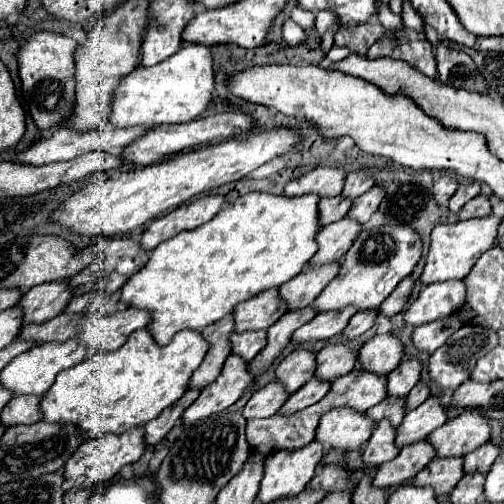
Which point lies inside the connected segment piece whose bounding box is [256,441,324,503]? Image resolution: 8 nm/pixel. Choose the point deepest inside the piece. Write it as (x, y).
(286, 473)

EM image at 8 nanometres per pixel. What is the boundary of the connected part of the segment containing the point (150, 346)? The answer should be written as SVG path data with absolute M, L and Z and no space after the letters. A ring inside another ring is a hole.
M146 327L138 329L118 351L90 355L72 369L58 373L56 383L40 401L42 421L74 423L84 441L104 433L124 433L142 427L184 395L186 381L208 351L206 345L200 333L182 329L166 347L158 347Z

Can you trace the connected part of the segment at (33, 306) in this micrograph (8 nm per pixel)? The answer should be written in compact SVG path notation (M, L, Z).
M66 281L42 283L22 295L18 307L22 311L22 323L44 323L62 313L72 293Z

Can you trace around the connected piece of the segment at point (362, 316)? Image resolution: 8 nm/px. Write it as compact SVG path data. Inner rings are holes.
M374 309L374 311L358 311L350 319L350 323L344 327L342 337L344 339L356 339L356 337L360 337L364 331L368 331L374 325L376 315L378 315L378 309Z

